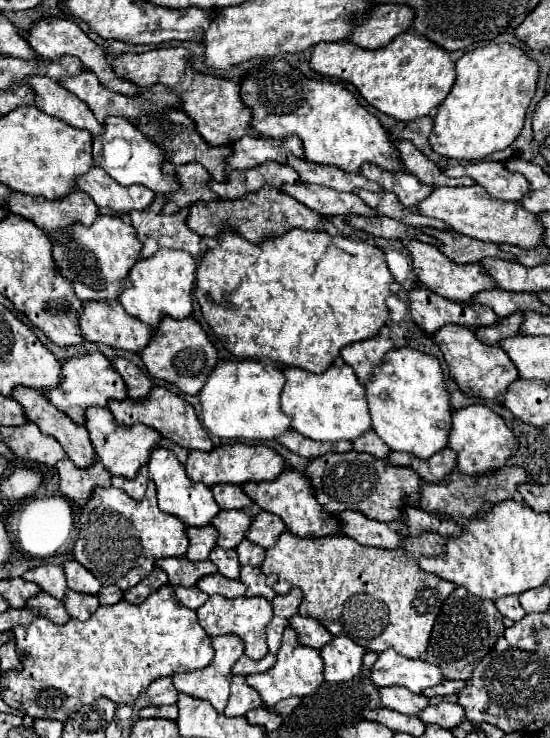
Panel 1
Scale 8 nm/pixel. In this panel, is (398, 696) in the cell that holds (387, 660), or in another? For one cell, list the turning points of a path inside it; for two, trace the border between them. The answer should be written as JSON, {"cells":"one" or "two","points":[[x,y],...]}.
{"cells":"two","points":[[379,688],[389,686],[404,686],[407,687],[410,691],[413,691],[414,693],[421,694]]}

